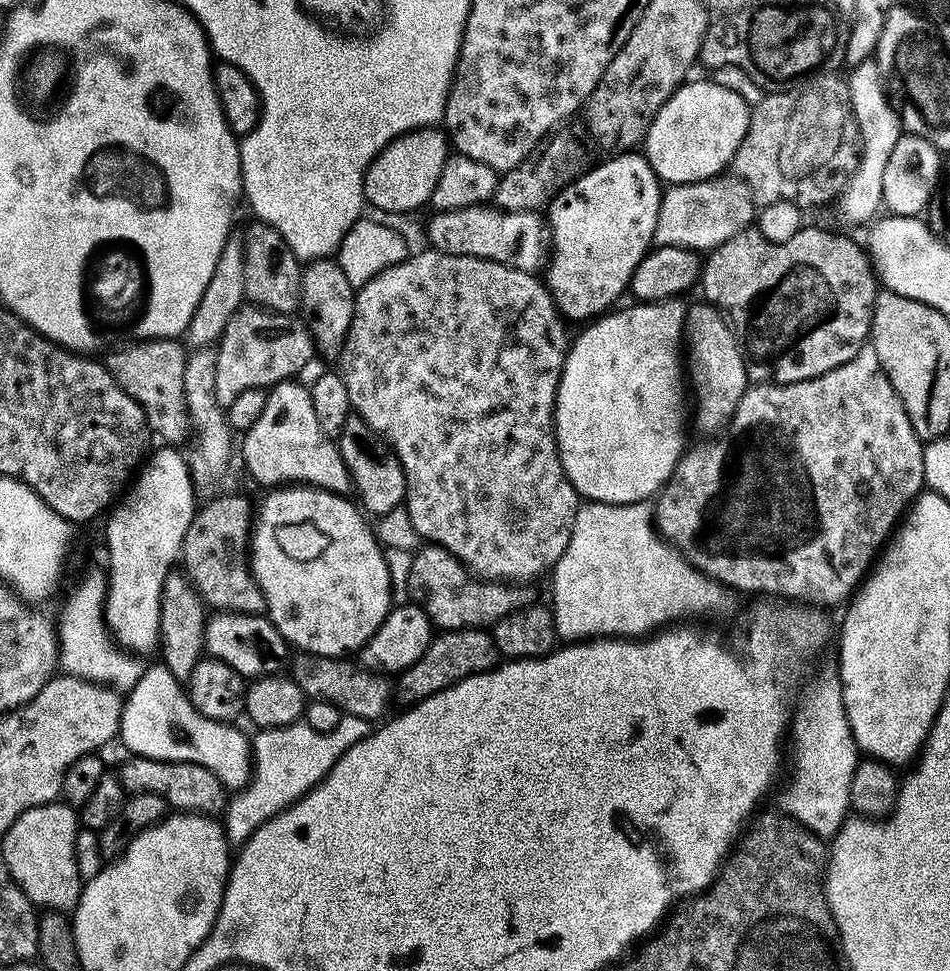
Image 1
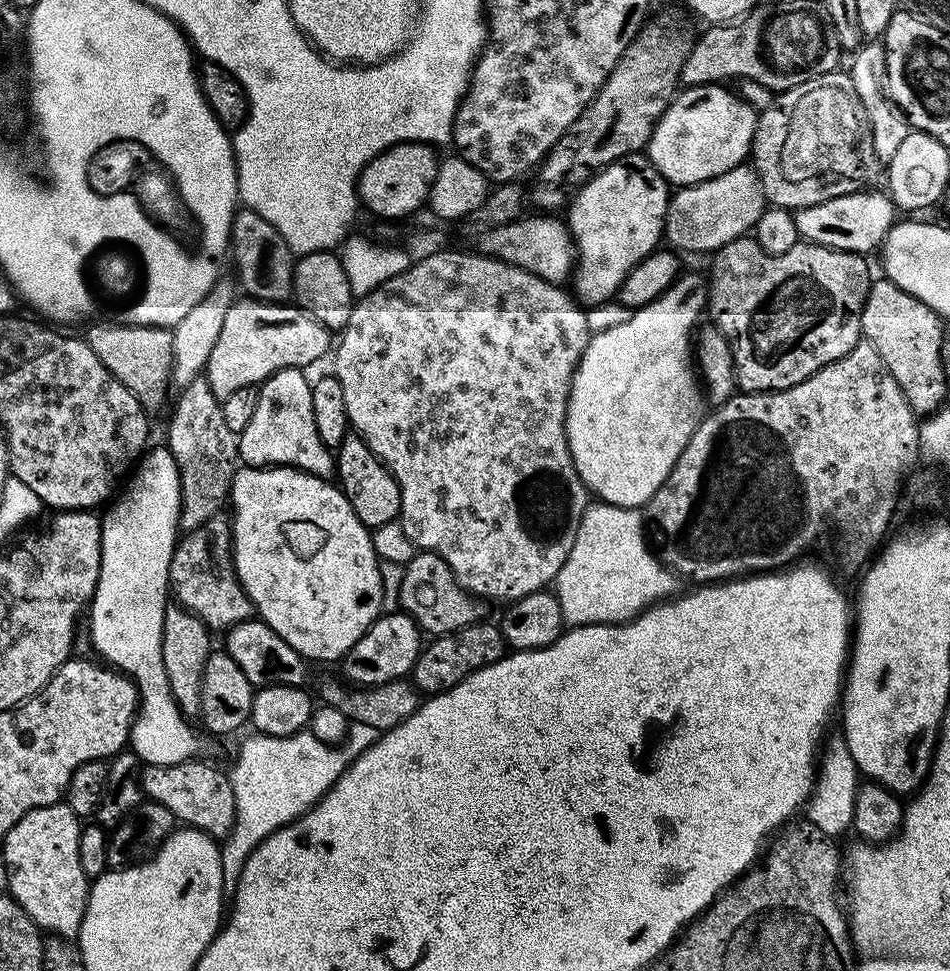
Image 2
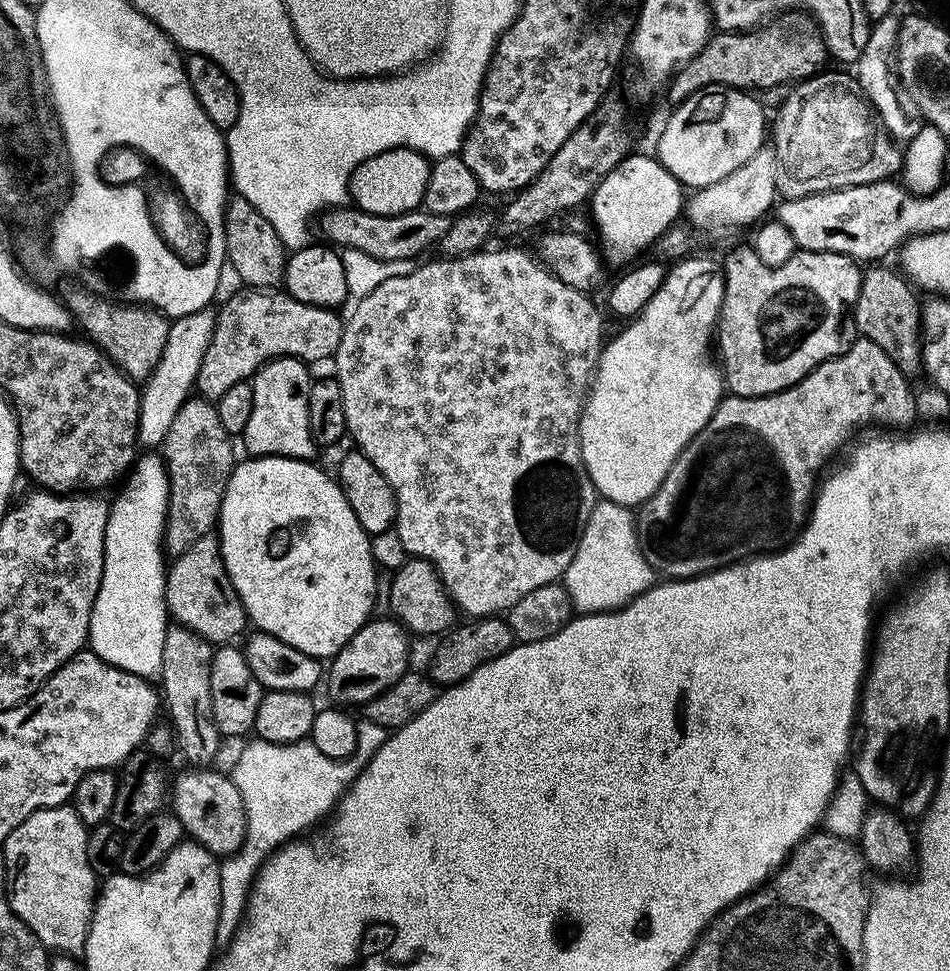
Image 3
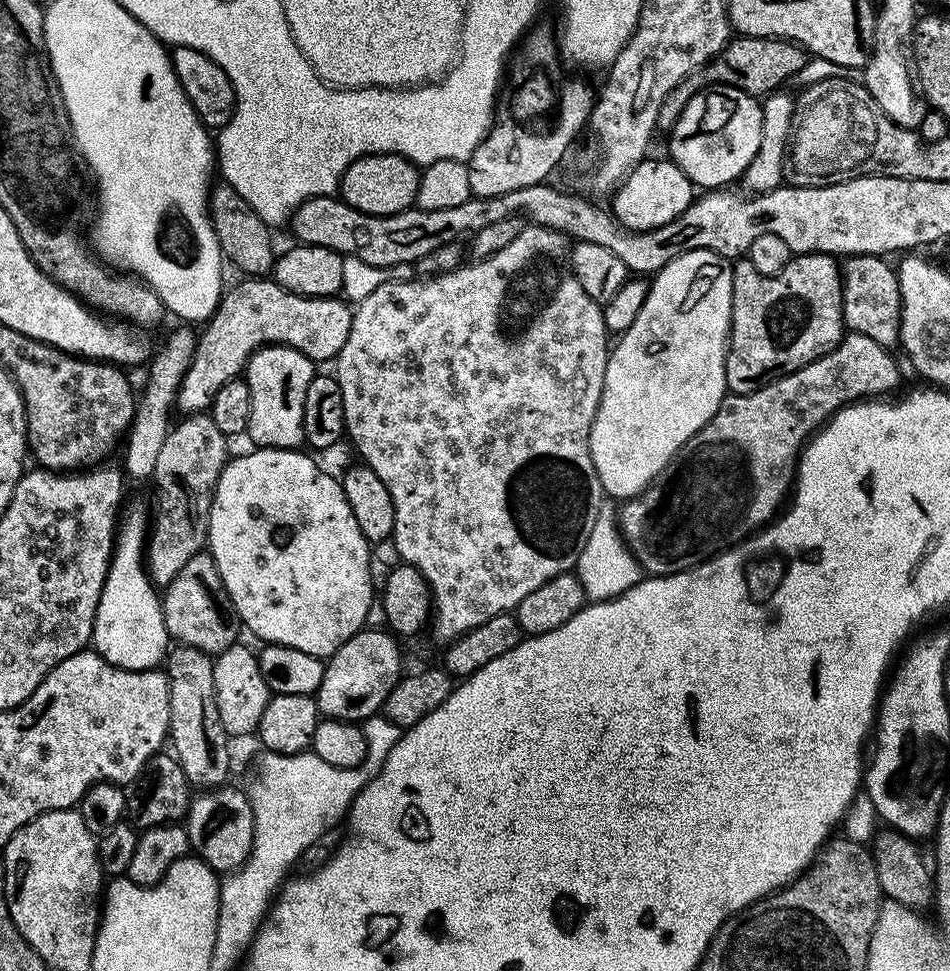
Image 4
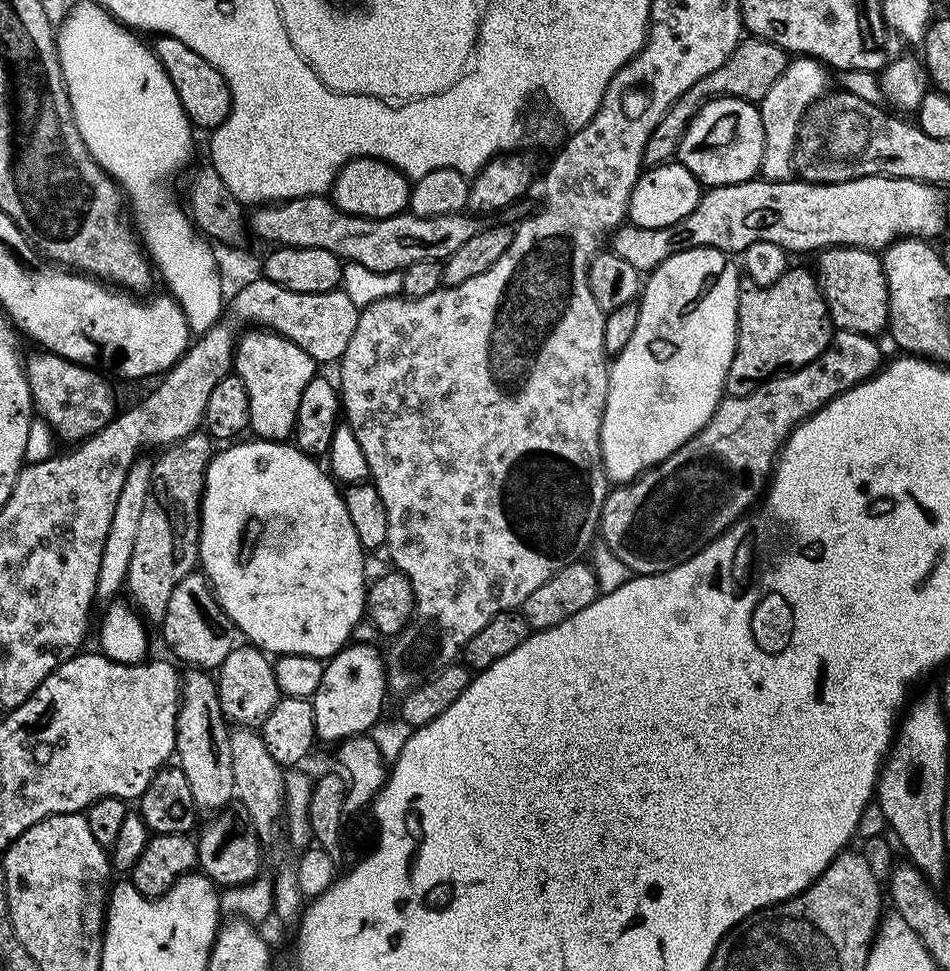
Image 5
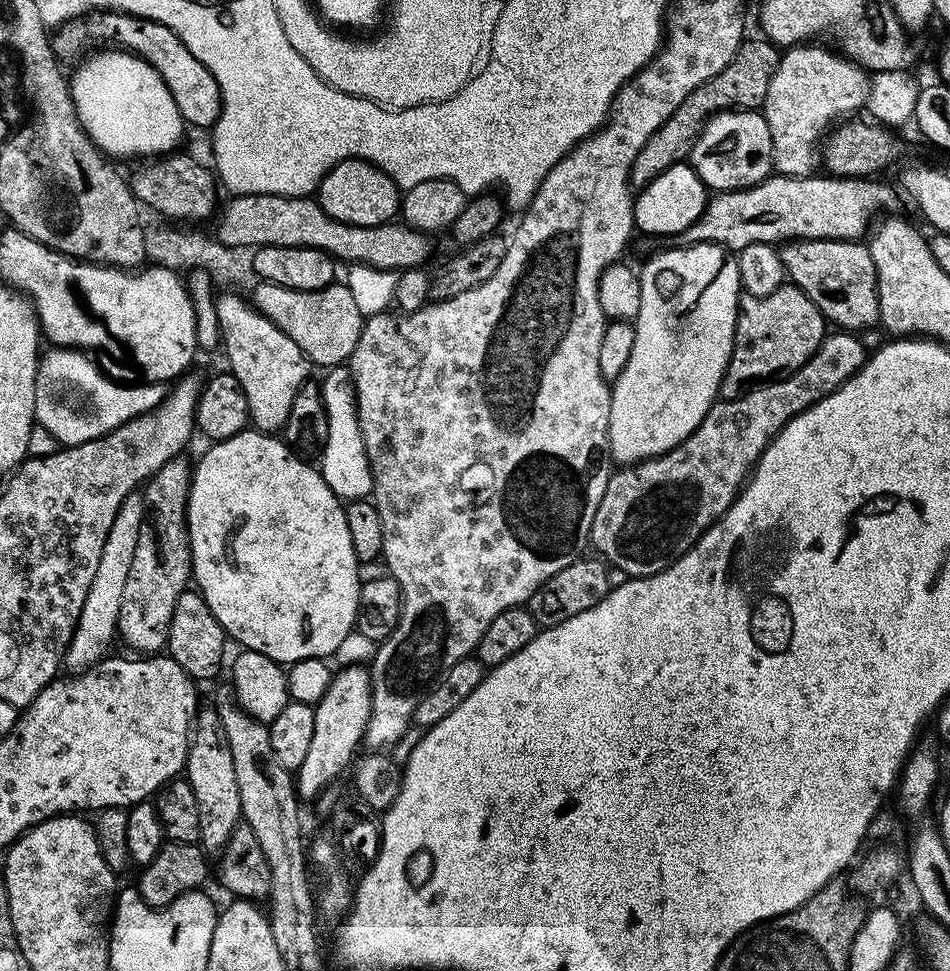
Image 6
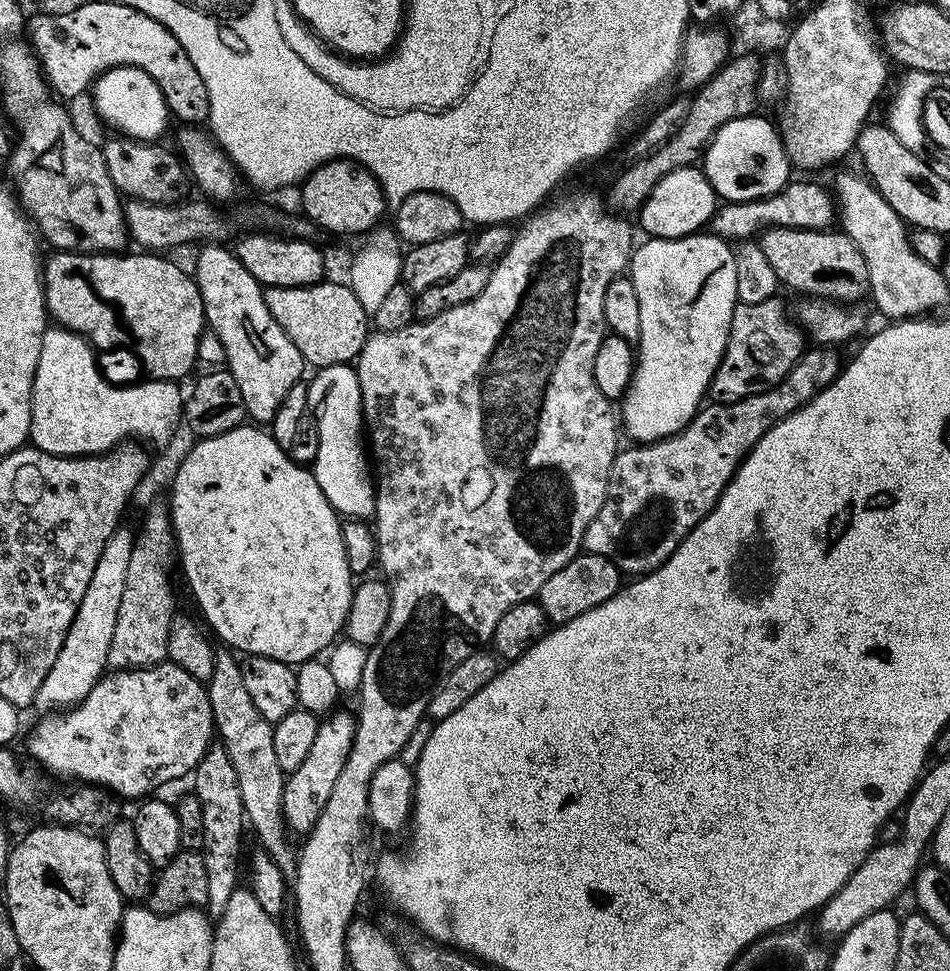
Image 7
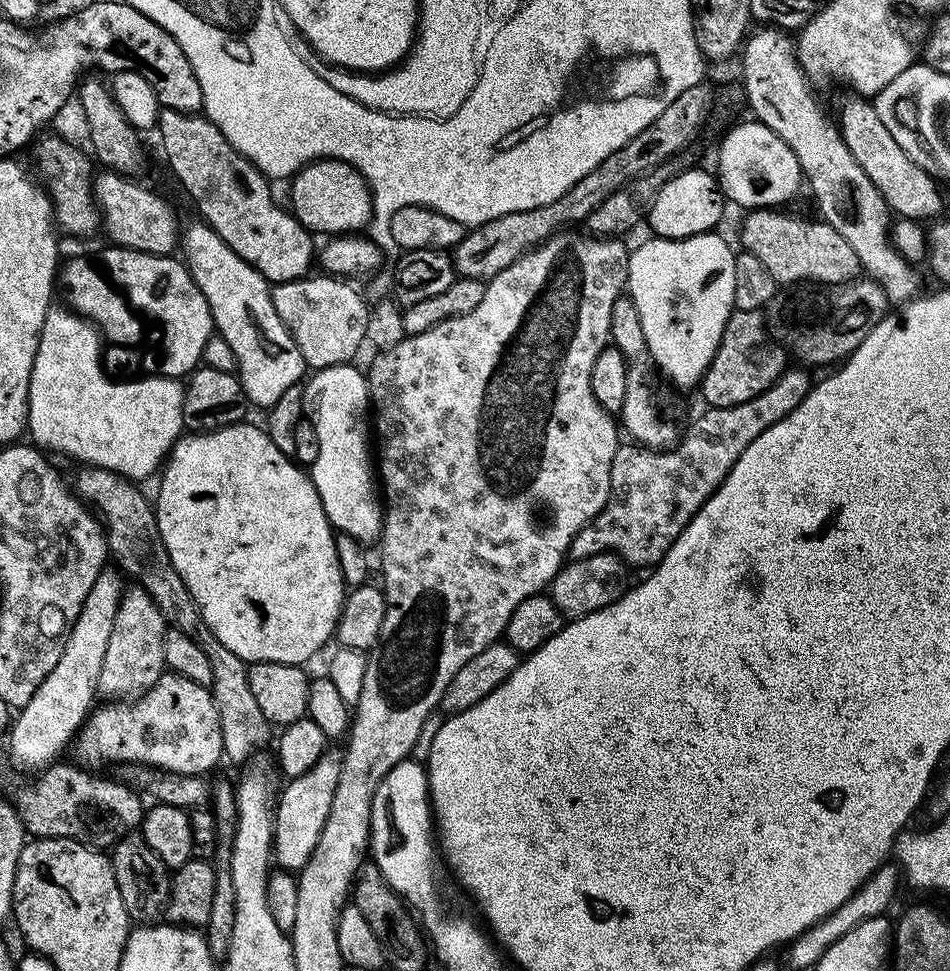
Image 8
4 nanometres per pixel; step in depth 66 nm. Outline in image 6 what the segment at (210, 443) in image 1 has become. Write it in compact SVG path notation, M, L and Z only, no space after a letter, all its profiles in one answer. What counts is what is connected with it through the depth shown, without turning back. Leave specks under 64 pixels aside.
M181 454L167 460L142 488L144 517L138 530L134 563L130 565L126 587L122 589L122 606L118 610L116 623L119 639L124 639L136 654L160 654L165 651L170 634L170 618L174 618L174 606L178 606L178 598L192 580L192 547L188 541L188 491L192 485L193 465L190 460L188 464L186 457Z

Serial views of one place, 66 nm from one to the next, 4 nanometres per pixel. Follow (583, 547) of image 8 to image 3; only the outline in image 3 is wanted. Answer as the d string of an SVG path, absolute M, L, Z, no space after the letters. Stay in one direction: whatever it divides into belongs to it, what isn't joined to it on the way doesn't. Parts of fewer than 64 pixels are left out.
M858 338L842 355L822 362L822 366L818 366L813 372L806 374L802 378L802 382L798 382L786 390L758 398L725 395L716 408L716 413L710 418L710 422L706 422L703 430L676 455L674 466L670 466L670 470L664 481L658 486L658 490L654 490L651 498L639 505L638 511L635 513L636 537L642 554L648 565L652 567L653 573L660 575L661 572L661 577L664 578L700 576L703 572L713 572L716 568L724 567L725 564L734 564L737 560L763 553L777 543L777 541L775 542L776 535L787 537L793 530L799 529L808 519L810 505L814 499L814 485L818 480L816 471L823 466L824 460L830 459L840 447L843 449L849 443L848 435L859 424L908 424L918 415L916 396L914 391L912 392L911 386L908 385L908 380L909 377L906 373L893 362L890 354L886 354L886 350L882 350L882 346Z

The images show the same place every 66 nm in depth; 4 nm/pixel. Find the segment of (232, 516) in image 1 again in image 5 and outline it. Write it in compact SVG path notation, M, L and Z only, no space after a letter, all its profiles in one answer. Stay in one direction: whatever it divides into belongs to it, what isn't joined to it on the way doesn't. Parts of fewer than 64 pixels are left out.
M200 570L186 574L186 578L174 586L170 602L166 605L162 627L164 640L173 652L171 655L181 665L188 664L184 666L192 670L220 669L222 662L226 662L226 654L230 654L230 650L238 644L238 633L232 619L222 610L208 577Z

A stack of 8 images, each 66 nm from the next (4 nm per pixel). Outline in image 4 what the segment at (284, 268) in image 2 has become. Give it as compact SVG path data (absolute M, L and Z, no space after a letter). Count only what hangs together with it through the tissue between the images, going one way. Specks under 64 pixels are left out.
M220 182L216 188L211 189L208 198L208 216L214 226L214 234L218 238L221 257L228 260L237 268L244 272L248 278L264 278L273 271L276 263L277 253L272 252L272 236L270 225L259 216L258 213L234 190L229 184Z

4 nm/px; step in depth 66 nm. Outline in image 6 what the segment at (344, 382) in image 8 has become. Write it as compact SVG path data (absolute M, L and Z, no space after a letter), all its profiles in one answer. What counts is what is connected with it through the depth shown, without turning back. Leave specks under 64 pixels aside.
M332 366L325 372L328 373L324 380L319 381L319 385L324 413L328 419L328 433L322 437L324 453L320 456L318 471L341 501L363 500L372 495L372 467L368 461L366 446L362 442L362 430L358 426L352 374L344 366Z

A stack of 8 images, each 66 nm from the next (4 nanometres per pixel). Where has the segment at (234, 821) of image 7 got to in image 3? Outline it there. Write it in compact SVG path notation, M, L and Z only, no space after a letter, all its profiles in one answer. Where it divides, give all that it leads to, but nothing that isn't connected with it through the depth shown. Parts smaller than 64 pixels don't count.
M173 623L171 627L169 627L168 631L164 633L164 641L162 642L162 670L160 671L158 680L159 683L164 683L164 688L162 687L162 708L166 713L168 712L168 716L172 719L172 724L170 723L171 731L174 733L174 744L175 747L180 747L180 752L185 756L186 759L189 760L189 765L192 766L208 766L213 762L212 759L215 758L216 755L220 752L220 743L222 743L222 737L220 731L218 730L218 726L214 722L214 710L210 710L210 666L212 665L212 654L214 651L214 646L209 640L202 639L198 634L194 634L194 630L190 630L189 628L183 628L182 625Z

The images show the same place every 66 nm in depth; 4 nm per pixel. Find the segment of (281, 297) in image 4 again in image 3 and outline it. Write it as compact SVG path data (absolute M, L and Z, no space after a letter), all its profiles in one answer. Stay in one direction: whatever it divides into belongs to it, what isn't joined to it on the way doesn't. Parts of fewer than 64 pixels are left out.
M240 290L236 292L216 312L216 329L214 338L206 350L206 358L202 358L202 370L198 370L195 391L205 400L215 402L243 380L251 381L263 364L277 360L280 356L293 356L296 360L313 362L335 357L338 342L342 342L344 320L339 311L330 308L310 306L306 302L298 302L283 290Z

